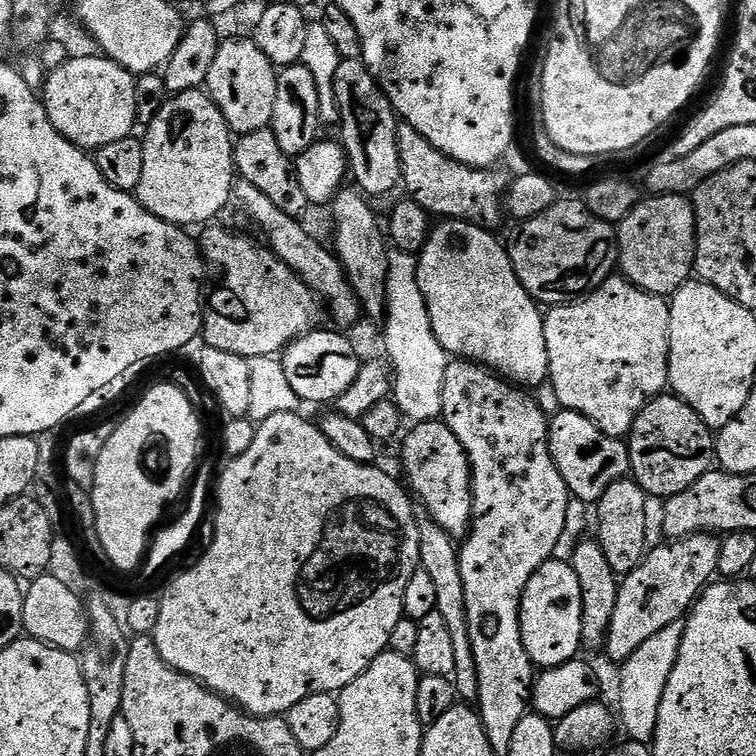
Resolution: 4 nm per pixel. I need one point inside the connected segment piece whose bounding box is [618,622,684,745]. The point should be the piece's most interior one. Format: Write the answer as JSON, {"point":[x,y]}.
{"point":[643,675]}

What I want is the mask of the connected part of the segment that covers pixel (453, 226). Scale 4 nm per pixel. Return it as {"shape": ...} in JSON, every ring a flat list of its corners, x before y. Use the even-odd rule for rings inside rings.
{"shape":[[441,219,440,224,431,229,428,240,424,244,424,249,418,254,416,265,418,266,418,290,422,290,422,298,426,298,426,306,430,314,430,322,434,326,434,334,438,342,448,351,449,357,469,360,476,364,485,366,497,376,525,389,536,390,540,383,548,380,548,355,546,354,546,334,544,333,544,316,542,315,541,305,537,304,532,296,518,282,514,274,514,266,508,257,507,247,495,240,493,233,487,228,479,228,476,224,471,224,465,220,446,220]]}

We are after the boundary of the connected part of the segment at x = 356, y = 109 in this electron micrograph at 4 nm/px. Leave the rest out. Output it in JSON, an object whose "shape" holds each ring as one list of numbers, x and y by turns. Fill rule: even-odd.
{"shape":[[360,58,341,59,334,74,334,94,340,111,339,139,342,141,344,155,348,158,351,179,356,179,355,187,369,197,386,195,392,187,400,184,396,141,398,117,392,110,391,102,384,95,378,81,373,78,372,71]]}

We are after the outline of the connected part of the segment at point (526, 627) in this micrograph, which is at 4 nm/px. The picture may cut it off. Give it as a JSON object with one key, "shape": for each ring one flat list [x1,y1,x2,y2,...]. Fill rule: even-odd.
{"shape":[[555,558,546,561,540,569,526,582,526,590,520,599,520,633,524,649,537,669,557,668,566,662,577,659,581,651,582,636,582,591,578,576,567,560]]}

